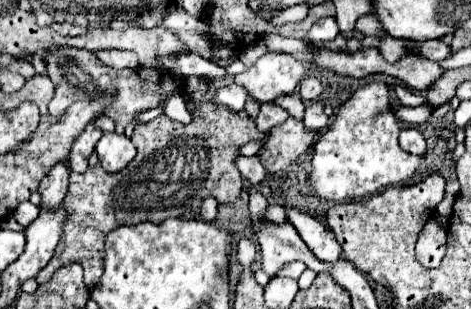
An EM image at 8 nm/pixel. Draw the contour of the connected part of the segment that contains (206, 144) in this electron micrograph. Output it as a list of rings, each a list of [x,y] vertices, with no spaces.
[[[204,103],[194,113],[190,125],[182,125],[178,121],[168,119],[166,115],[156,117],[154,121],[140,125],[132,133],[132,141],[138,149],[138,155],[132,163],[120,173],[106,173],[100,165],[88,167],[86,173],[72,173],[68,195],[64,201],[68,203],[68,223],[64,227],[64,235],[60,237],[60,247],[56,247],[54,257],[50,263],[36,275],[38,285],[44,285],[52,273],[68,263],[80,263],[84,267],[84,285],[92,289],[102,277],[102,253],[104,253],[104,239],[108,231],[120,225],[136,225],[142,221],[150,221],[154,225],[162,223],[168,217],[180,217],[186,211],[200,213],[202,201],[214,197],[218,203],[232,203],[242,193],[242,183],[236,183],[236,175],[230,175],[230,167],[238,157],[238,151],[248,141],[266,141],[268,133],[260,133],[254,119],[240,119],[236,111],[230,111],[222,103]]]

